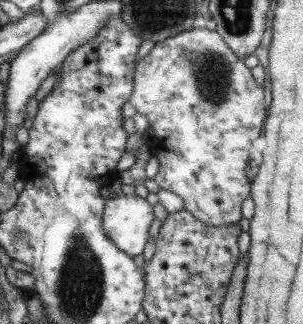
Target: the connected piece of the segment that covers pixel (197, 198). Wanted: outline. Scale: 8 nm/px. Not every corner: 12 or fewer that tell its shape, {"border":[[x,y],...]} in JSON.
{"border":[[216,30],[136,64],[158,188],[238,223],[262,86]]}

